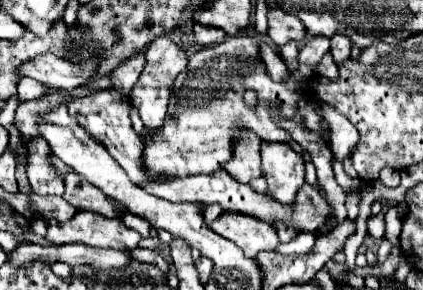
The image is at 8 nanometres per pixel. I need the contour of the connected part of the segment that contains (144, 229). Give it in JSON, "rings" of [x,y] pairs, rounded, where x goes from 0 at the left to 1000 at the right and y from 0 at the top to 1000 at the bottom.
{"rings":[[[300,724],[291,728],[288,759],[298,779],[329,800],[338,821],[355,817],[357,779],[343,759],[329,752],[326,745],[310,738]]]}

